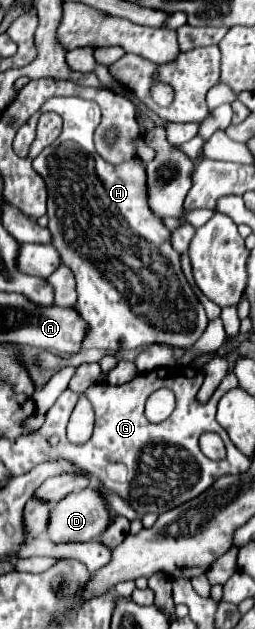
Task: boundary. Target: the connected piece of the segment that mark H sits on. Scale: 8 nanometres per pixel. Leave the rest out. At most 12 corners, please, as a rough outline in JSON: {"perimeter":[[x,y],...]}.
{"perimeter":[[55,97],[33,168],[75,274],[83,348],[191,348],[209,320],[143,162],[95,152],[99,106]]}

